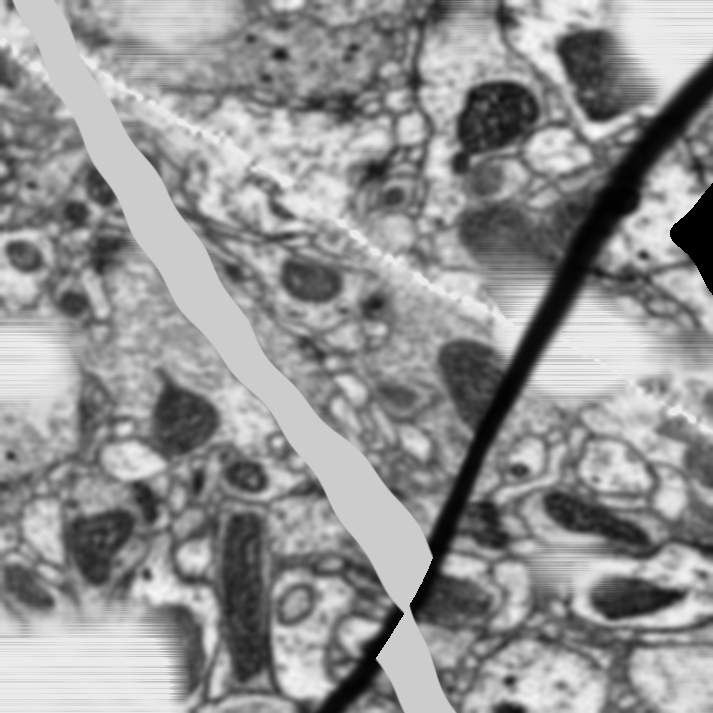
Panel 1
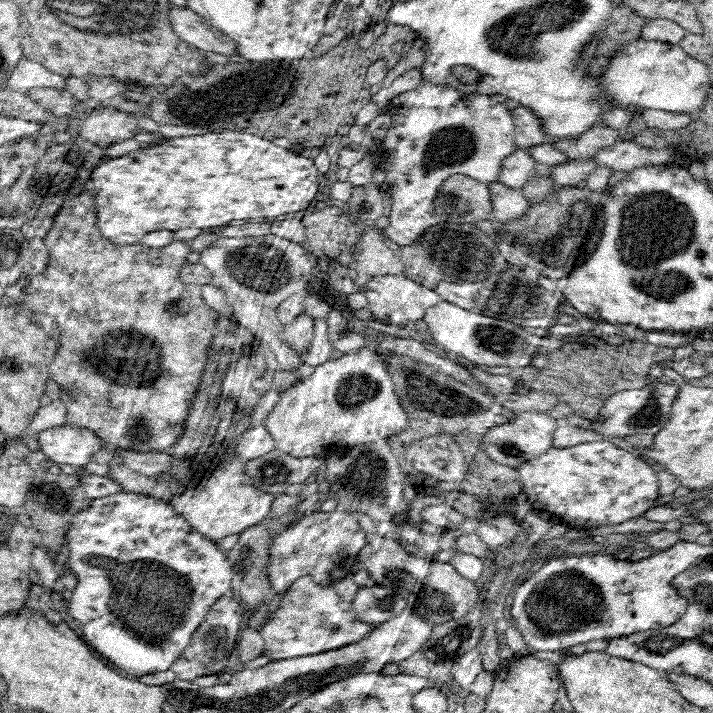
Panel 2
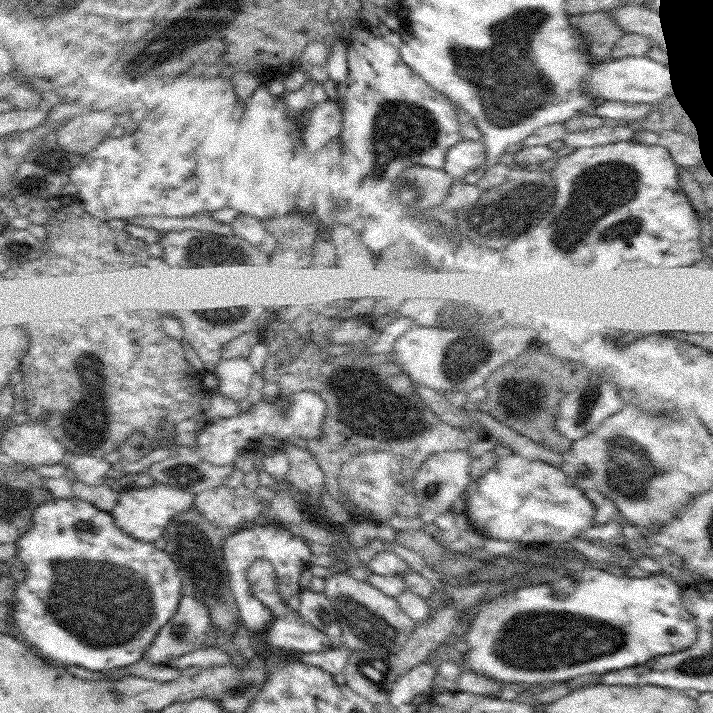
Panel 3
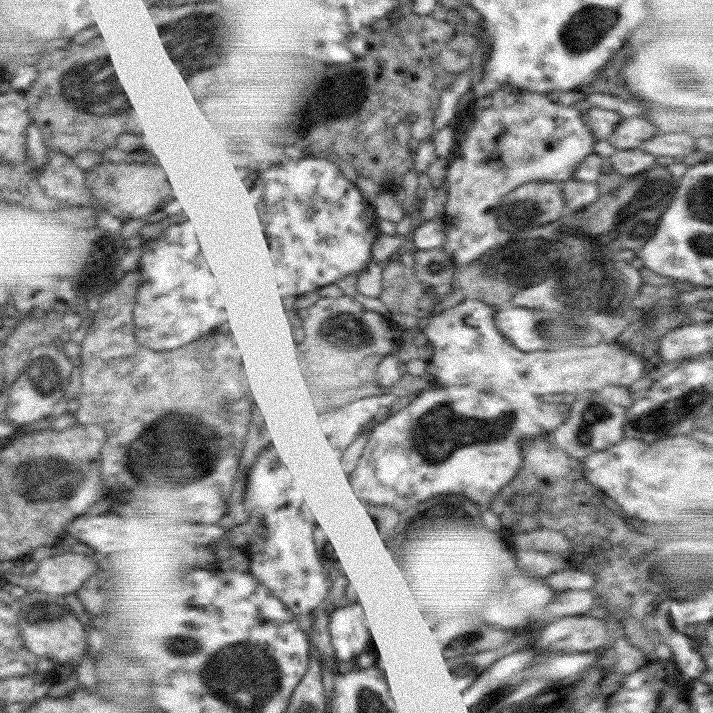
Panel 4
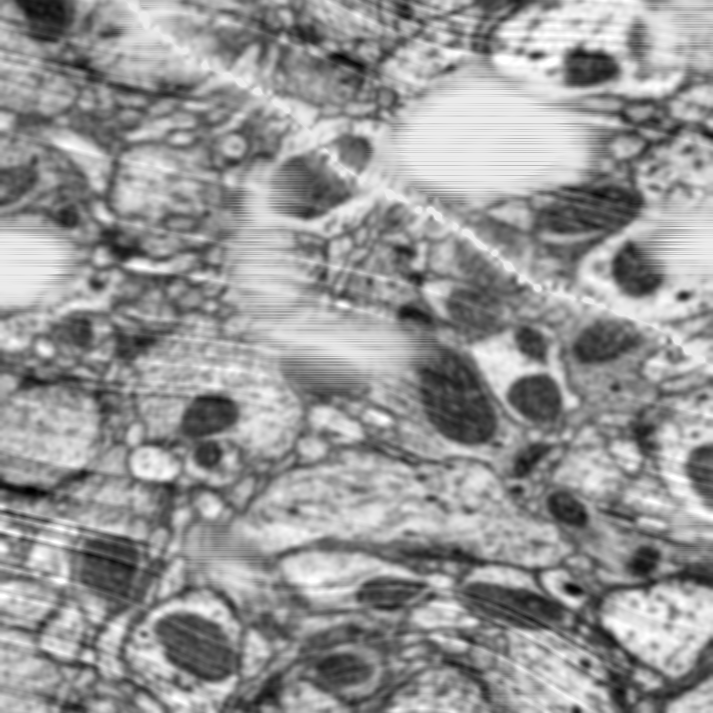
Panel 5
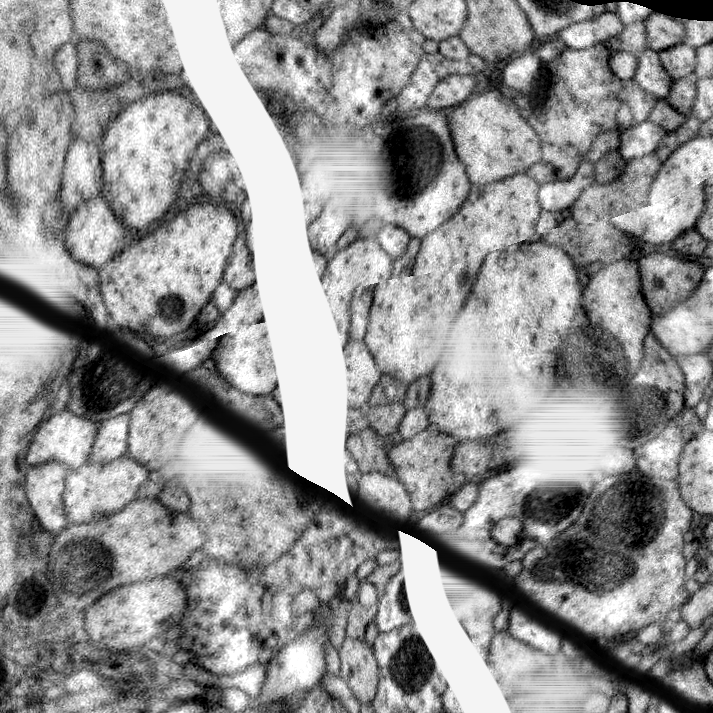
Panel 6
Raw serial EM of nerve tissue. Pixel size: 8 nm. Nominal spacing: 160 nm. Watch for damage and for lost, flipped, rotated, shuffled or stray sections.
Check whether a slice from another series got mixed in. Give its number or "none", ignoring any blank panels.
6

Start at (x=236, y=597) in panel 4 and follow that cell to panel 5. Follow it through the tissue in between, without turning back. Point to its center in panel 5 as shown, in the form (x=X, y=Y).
(x=185, y=655)

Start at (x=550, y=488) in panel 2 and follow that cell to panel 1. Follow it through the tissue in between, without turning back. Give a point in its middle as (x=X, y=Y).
(x=611, y=467)

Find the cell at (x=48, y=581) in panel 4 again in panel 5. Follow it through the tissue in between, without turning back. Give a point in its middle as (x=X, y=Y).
(x=49, y=557)

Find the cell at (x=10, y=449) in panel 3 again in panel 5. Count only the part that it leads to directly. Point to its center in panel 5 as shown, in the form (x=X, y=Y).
(x=150, y=463)

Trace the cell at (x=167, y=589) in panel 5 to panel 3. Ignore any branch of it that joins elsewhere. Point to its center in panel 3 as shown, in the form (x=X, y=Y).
(x=142, y=512)

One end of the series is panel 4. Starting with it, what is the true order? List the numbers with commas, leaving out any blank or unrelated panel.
4, 2, 3, 1, 5

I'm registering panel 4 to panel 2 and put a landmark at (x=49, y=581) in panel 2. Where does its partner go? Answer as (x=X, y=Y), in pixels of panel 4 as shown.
(x=112, y=678)

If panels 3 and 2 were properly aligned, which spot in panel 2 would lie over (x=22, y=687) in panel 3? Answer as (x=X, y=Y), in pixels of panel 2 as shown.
(x=82, y=690)

